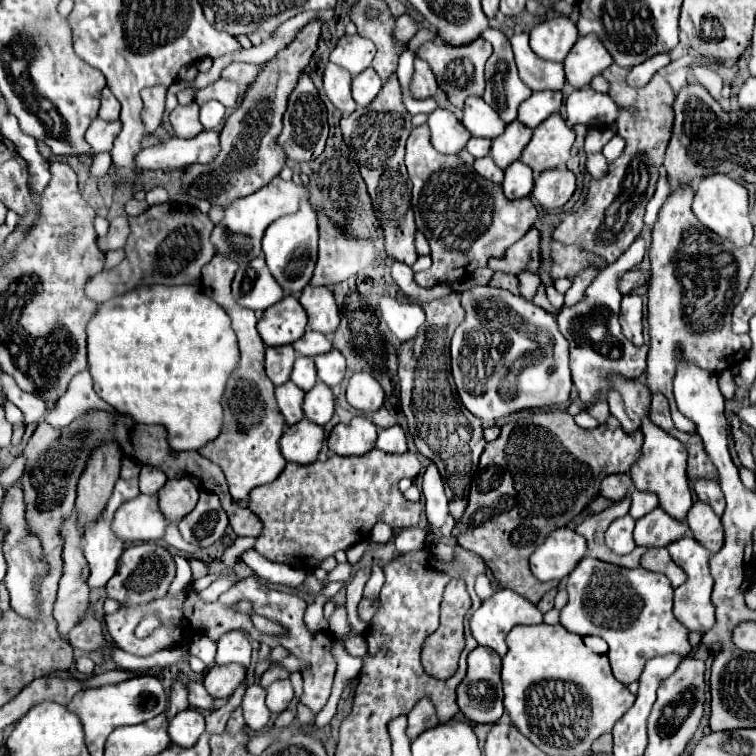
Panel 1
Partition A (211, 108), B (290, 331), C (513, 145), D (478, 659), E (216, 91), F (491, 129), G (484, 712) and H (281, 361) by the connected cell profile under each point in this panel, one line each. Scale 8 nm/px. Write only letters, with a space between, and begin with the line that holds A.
A
B
C
D G
E
F
H

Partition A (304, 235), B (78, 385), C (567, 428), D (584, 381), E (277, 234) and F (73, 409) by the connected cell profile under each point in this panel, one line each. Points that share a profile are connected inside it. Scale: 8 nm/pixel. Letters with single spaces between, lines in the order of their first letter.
A E
B F
C
D

